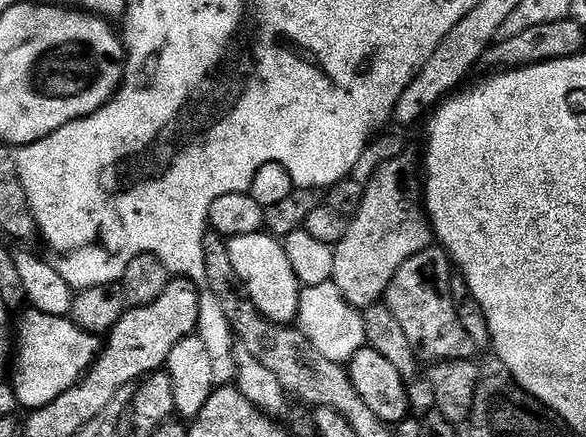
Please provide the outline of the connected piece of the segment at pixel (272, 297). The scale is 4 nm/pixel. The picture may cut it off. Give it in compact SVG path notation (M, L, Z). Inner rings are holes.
M268 232L252 234L251 236L235 236L228 239L228 243L231 252L231 264L235 264L235 272L241 283L245 285L245 290L251 296L255 308L259 308L259 312L271 319L272 322L292 323L299 312L299 300L303 287L297 281L295 272L291 272L291 260L287 260L284 245Z

